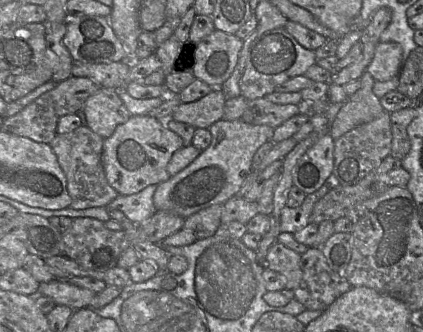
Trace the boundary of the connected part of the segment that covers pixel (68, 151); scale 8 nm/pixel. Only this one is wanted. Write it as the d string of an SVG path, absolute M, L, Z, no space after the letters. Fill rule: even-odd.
M82 124L75 130L57 134L50 146L67 181L67 190L71 197L70 207L76 210L91 207L106 207L119 193L112 188L105 176L101 155L104 138L94 133L88 126Z

